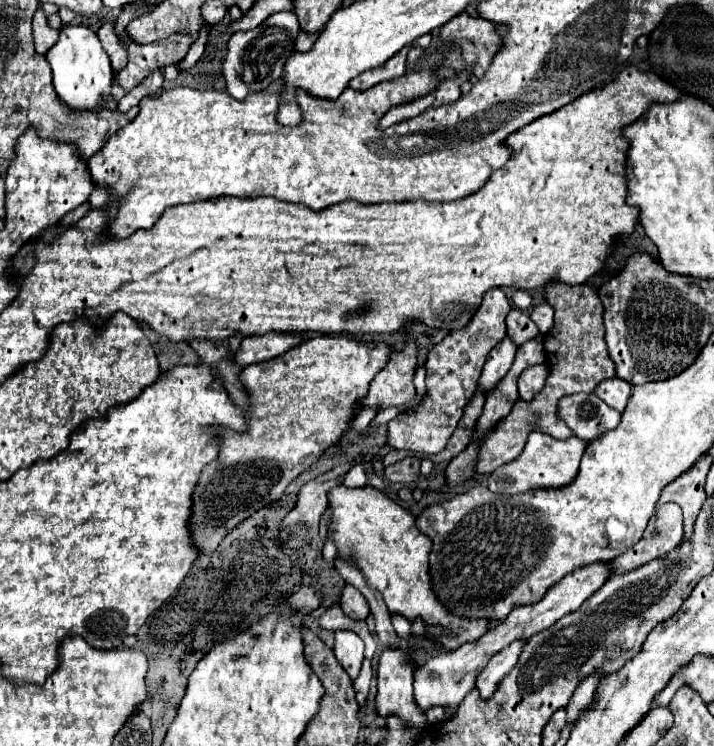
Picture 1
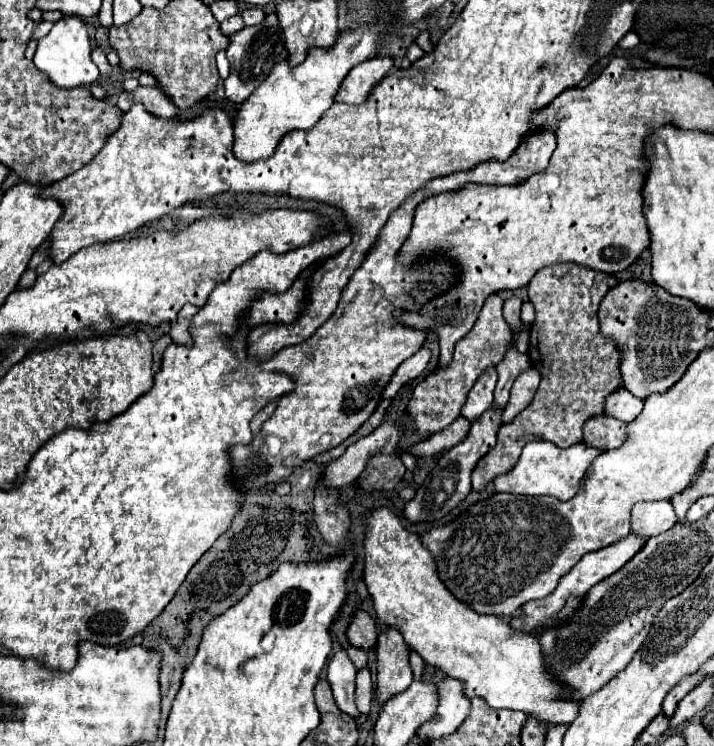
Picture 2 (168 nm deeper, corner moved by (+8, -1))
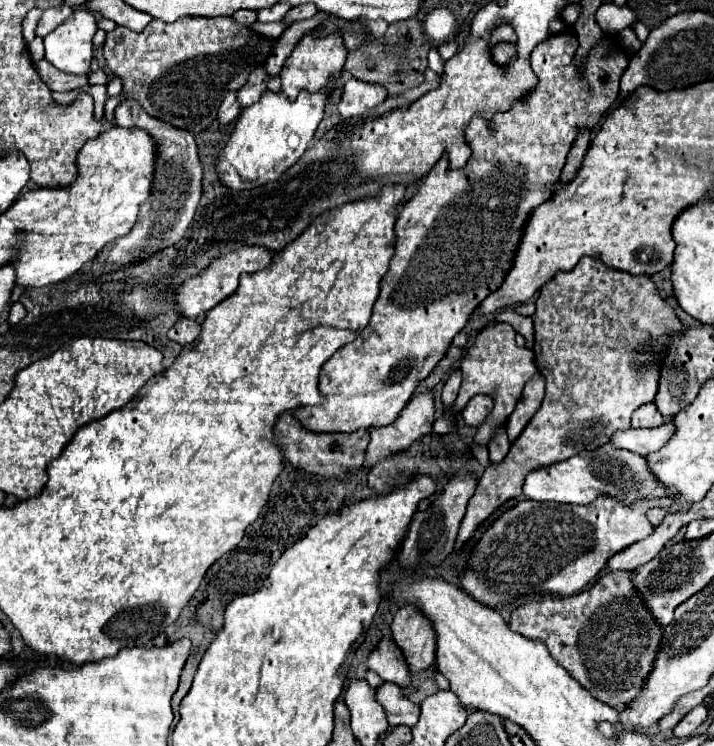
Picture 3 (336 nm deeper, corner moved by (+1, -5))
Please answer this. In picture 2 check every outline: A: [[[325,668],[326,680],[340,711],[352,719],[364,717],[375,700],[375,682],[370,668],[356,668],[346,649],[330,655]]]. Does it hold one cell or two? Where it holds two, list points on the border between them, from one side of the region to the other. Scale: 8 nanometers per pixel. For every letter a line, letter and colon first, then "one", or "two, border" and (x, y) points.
A: two, border (358, 669), (355, 674), (353, 702), (361, 716)

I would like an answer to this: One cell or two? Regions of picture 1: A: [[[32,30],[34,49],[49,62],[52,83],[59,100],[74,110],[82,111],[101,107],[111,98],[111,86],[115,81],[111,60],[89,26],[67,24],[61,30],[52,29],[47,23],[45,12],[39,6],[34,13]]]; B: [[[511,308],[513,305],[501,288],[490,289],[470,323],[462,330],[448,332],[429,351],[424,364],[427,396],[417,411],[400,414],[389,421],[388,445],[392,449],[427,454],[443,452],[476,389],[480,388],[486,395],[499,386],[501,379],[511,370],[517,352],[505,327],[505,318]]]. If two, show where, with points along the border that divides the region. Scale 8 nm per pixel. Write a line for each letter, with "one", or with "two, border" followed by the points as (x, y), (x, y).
A: two, border (59, 30), (56, 40), (44, 55)
B: two, border (506, 335), (486, 355), (477, 379), (478, 387)

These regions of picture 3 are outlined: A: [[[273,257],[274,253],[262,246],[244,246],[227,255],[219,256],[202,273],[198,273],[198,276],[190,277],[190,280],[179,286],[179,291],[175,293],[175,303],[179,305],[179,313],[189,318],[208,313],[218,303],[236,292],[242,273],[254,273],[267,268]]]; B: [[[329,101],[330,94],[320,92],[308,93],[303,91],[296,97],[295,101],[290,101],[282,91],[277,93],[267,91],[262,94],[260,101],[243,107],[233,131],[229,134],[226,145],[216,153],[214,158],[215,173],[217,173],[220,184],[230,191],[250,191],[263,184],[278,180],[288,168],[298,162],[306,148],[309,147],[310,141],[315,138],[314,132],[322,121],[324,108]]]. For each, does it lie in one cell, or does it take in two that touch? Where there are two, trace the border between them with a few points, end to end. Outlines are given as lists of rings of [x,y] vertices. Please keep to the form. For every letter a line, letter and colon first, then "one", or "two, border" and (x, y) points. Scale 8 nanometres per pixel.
A: one
B: one

